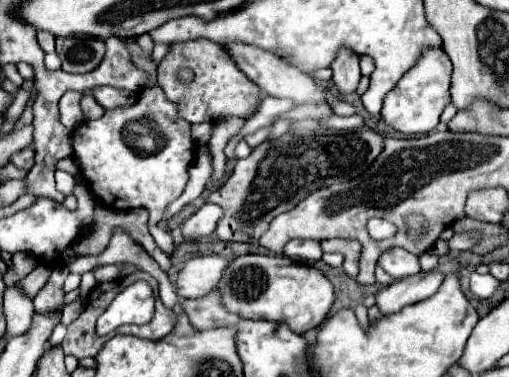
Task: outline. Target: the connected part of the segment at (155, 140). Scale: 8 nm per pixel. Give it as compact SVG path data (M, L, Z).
M129 38L129 52L137 68L151 72L149 86L141 90L139 98L131 106L121 106L115 110L107 110L101 118L83 122L75 134L73 134L73 154L81 162L81 172L93 186L91 190L99 196L103 204L109 204L117 210L131 210L131 208L147 208L151 212L151 224L157 224L163 220L167 206L181 196L185 190L185 184L189 180L189 164L193 162L193 150L195 144L191 140L191 124L181 120L177 114L177 106L169 102L163 94L163 90L157 86L155 76L155 64L151 62L151 56L145 56L137 40Z

